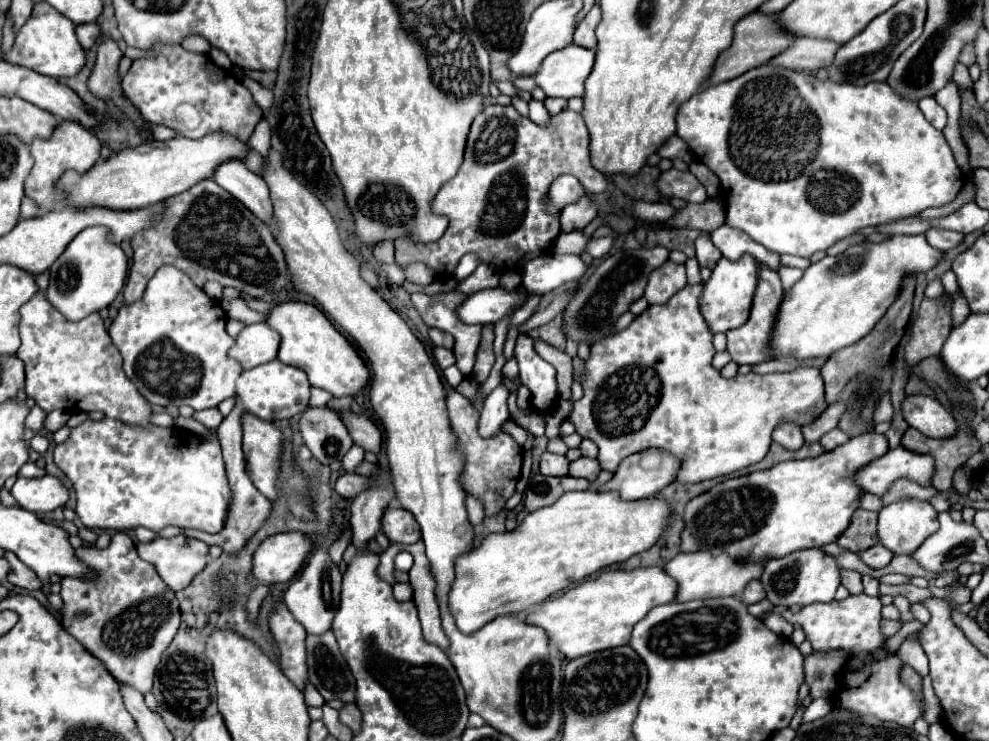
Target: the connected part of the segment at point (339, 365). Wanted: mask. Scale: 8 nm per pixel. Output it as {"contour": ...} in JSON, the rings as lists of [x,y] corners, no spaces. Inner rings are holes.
{"contour":[[[282,302],[274,306],[266,318],[266,324],[282,336],[278,358],[284,364],[292,364],[302,368],[308,374],[312,386],[330,392],[336,398],[342,396],[356,396],[362,392],[370,382],[370,372],[356,348],[342,336],[334,324],[318,310],[314,304],[306,302]]]}

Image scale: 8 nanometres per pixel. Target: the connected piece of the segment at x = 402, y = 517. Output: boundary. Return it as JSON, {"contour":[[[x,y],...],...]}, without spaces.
{"contour":[[[388,506],[382,516],[382,530],[390,542],[414,544],[420,538],[420,526],[414,516],[398,506]]]}

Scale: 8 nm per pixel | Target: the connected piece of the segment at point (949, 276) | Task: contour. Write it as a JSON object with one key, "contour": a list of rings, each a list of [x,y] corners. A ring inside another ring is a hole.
{"contour":[[[948,270],[948,272],[942,276],[942,286],[944,286],[944,292],[946,292],[946,294],[950,294],[950,296],[958,294],[958,282],[956,282],[956,276],[954,276],[952,270]]]}

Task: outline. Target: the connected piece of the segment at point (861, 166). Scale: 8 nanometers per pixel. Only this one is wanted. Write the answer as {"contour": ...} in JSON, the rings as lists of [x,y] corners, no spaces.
{"contour":[[[758,66],[748,70],[746,74],[722,82],[716,86],[708,86],[702,92],[694,94],[690,100],[686,100],[676,116],[676,136],[680,136],[692,152],[698,154],[698,160],[704,162],[720,180],[720,192],[726,206],[726,222],[734,228],[744,230],[754,242],[766,246],[772,252],[778,254],[792,254],[792,256],[804,256],[810,258],[818,250],[826,250],[834,242],[852,236],[856,230],[866,226],[878,226],[884,222],[892,222],[896,218],[904,216],[916,216],[926,208],[940,208],[944,204],[950,204],[958,192],[962,190],[964,176],[960,166],[956,164],[950,146],[946,144],[942,132],[938,132],[920,112],[918,104],[912,100],[906,100],[892,92],[892,88],[886,82],[872,82],[866,86],[852,86],[852,84],[834,84],[830,80],[820,82],[816,76],[794,72],[788,68],[778,66]]]}

